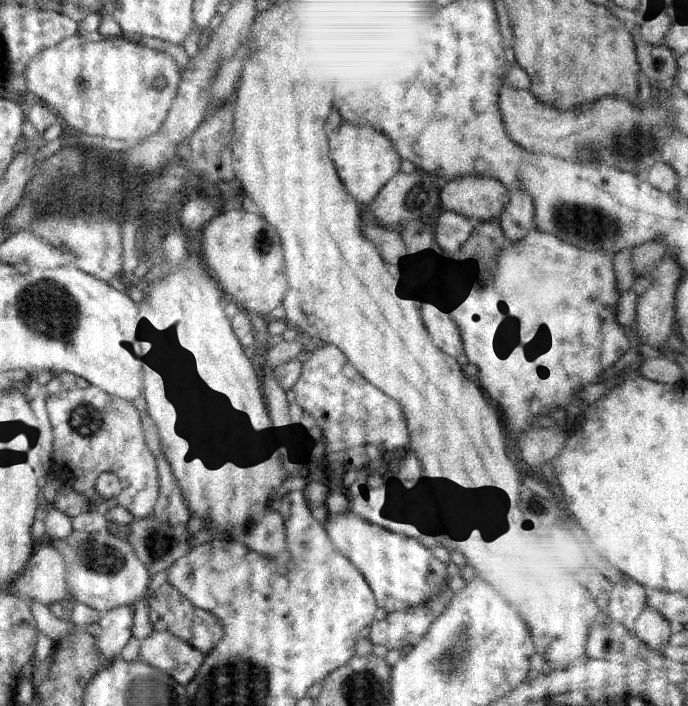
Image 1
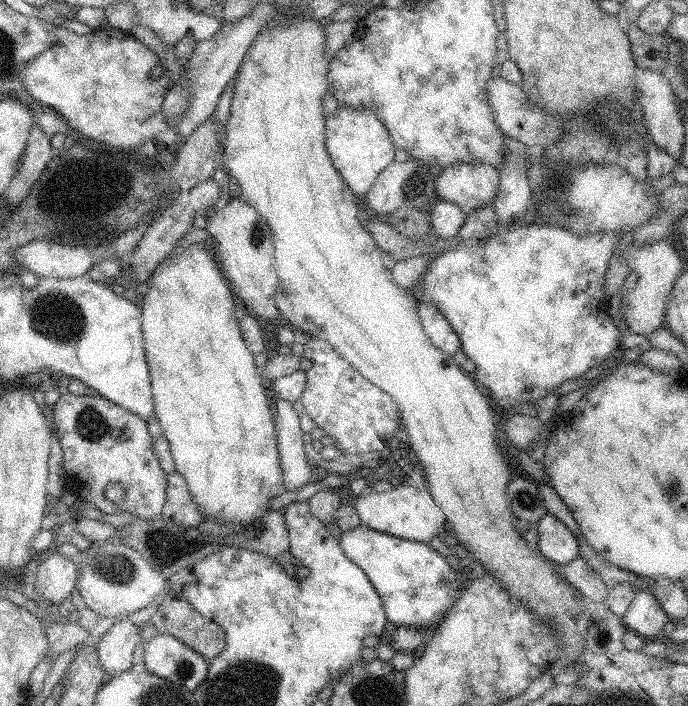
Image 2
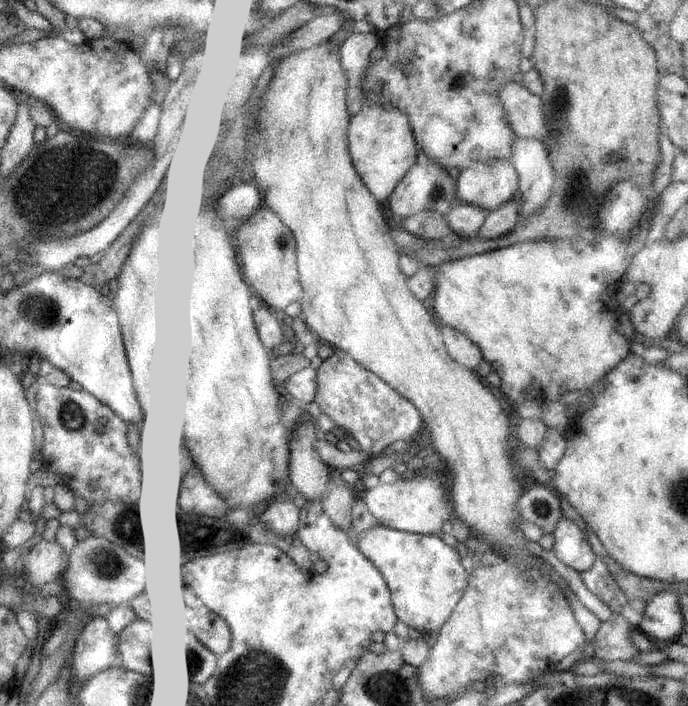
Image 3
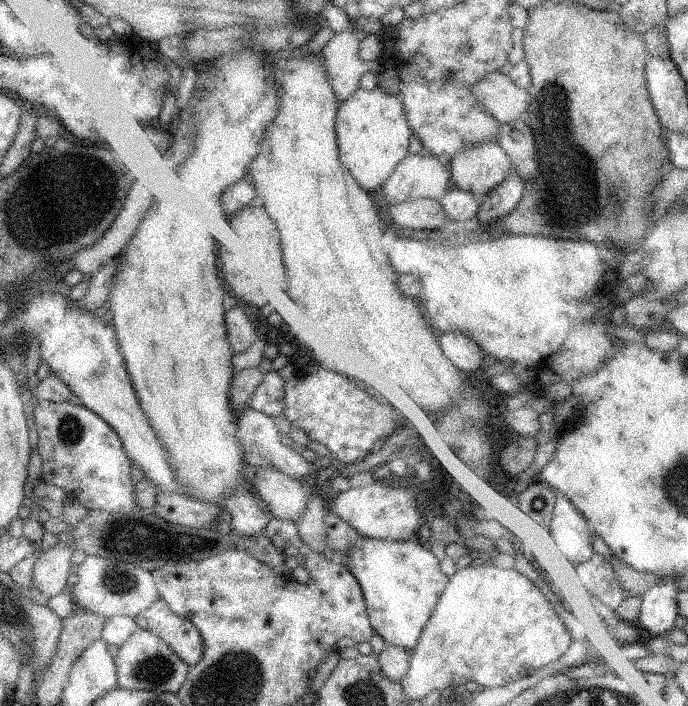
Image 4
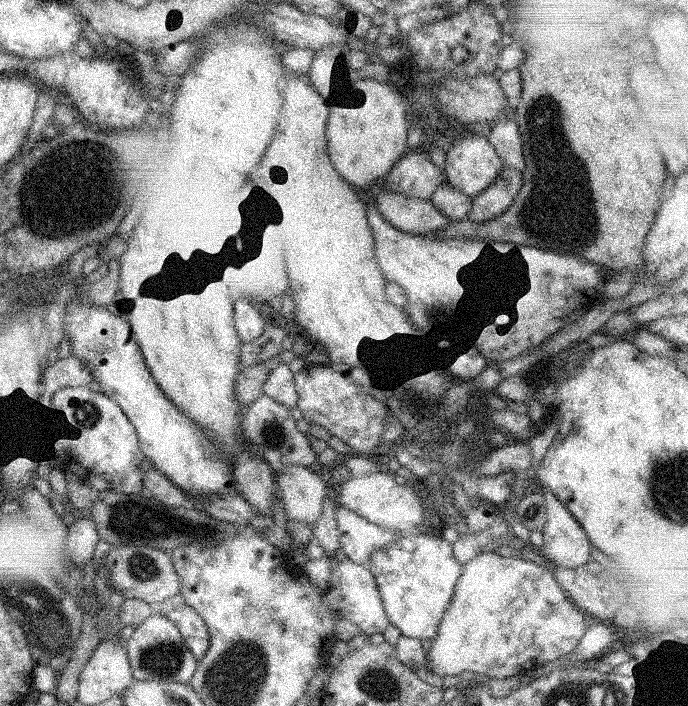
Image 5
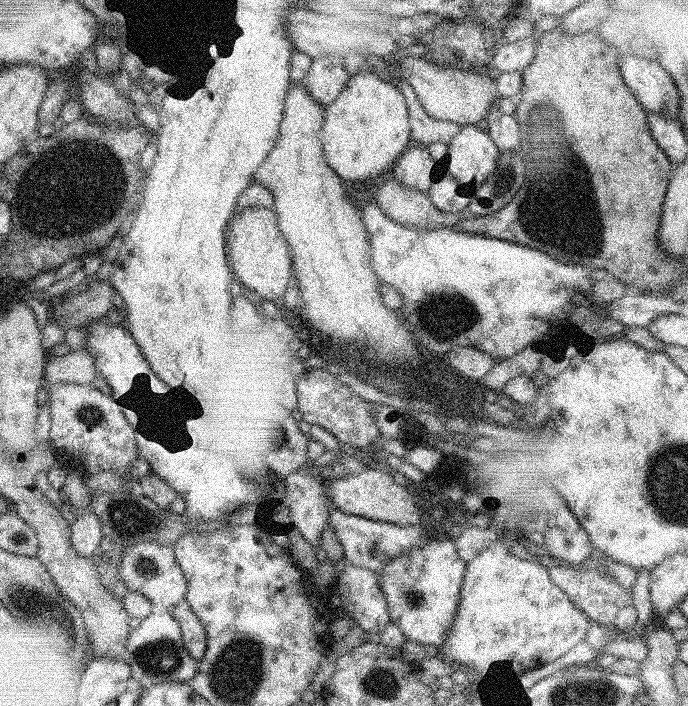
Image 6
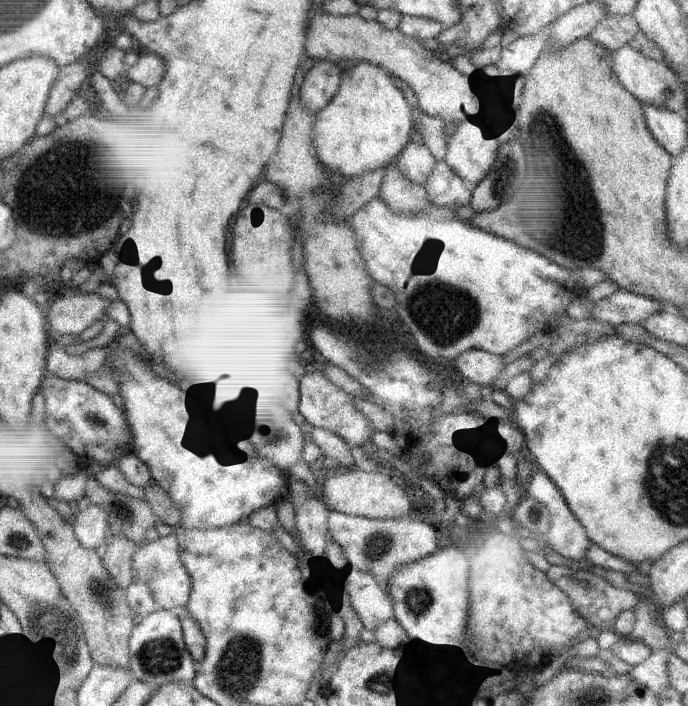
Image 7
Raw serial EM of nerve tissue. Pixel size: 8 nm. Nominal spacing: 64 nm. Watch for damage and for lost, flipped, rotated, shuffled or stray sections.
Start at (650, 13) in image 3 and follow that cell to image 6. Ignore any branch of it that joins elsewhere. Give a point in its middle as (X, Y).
(618, 28)

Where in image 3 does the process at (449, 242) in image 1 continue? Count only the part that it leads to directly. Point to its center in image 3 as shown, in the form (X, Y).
(463, 220)

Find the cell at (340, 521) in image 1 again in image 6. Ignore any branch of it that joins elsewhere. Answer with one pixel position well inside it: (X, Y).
(423, 587)

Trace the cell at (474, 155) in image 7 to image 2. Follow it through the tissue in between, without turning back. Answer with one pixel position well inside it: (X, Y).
(469, 185)

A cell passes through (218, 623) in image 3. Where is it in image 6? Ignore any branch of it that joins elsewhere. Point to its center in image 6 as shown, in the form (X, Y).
(192, 632)

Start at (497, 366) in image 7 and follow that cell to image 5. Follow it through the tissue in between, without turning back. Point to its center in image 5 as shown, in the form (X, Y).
(465, 362)

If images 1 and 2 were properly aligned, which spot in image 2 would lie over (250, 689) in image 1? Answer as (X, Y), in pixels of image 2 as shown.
(257, 696)

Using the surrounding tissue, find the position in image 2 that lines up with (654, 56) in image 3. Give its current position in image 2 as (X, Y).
(628, 47)

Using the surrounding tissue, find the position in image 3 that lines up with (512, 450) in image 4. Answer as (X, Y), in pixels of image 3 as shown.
(517, 455)

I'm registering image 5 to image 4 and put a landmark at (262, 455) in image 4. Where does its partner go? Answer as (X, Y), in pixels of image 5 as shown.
(277, 442)

